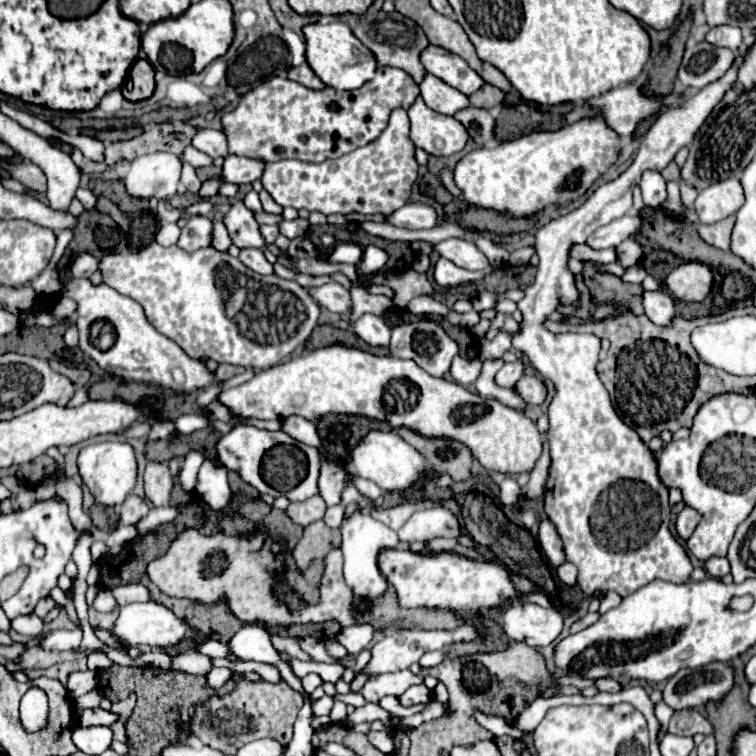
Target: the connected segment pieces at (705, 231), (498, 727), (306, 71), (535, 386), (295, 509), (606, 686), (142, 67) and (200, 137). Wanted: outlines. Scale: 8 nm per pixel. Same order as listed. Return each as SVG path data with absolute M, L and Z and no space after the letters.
M728 216L728 218L724 218L724 220L714 222L714 224L708 224L708 226L696 224L696 228L698 228L700 238L702 238L706 244L710 244L710 246L714 246L714 248L720 248L720 250L728 250L728 248L730 248L730 234L732 234L732 224L734 224L734 220L736 220L734 216Z
M481 711L474 713L476 721L489 730L494 736L509 735L514 739L521 739L525 732L522 732L512 725L504 722L502 718L493 715L486 715Z
M300 64L300 66L290 68L290 70L288 70L288 78L294 80L294 82L300 82L300 84L304 84L306 88L312 88L312 90L324 88L324 82L312 72L312 68L308 68L308 64Z
M522 376L522 378L516 382L514 388L516 388L516 392L522 396L524 402L534 404L534 406L542 404L542 402L546 400L546 394L548 394L546 384L544 384L540 378L536 378L536 376Z
M320 494L308 498L306 502L290 502L286 514L290 516L290 520L298 526L308 526L310 522L322 518L326 512L326 502L322 500Z
M598 678L598 680L594 682L594 686L596 686L598 690L602 690L602 692L618 692L618 690L622 688L614 678Z
M138 58L132 64L132 68L120 88L122 88L122 94L126 100L138 102L138 100L150 98L154 92L154 68L150 66L150 62L144 58Z
M202 128L198 130L194 136L192 136L192 146L212 158L218 158L218 156L228 156L228 150L226 150L226 140L224 140L224 134L220 130L210 130L210 128Z

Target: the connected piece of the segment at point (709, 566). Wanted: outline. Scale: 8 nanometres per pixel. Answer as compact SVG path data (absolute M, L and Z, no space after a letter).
M712 556L712 558L708 558L708 560L704 562L704 568L708 570L710 576L714 576L714 578L722 578L724 574L730 572L730 562L728 562L728 558Z

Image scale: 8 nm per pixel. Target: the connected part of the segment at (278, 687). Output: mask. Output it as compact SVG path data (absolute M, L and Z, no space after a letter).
M232 672L232 680L236 686L230 694L212 696L204 704L196 706L190 720L190 734L200 738L202 744L224 754L236 754L236 750L246 742L266 736L278 740L282 746L288 746L292 740L292 724L304 702L302 694L292 690L284 680L278 684L270 684L266 680L250 682L238 672Z

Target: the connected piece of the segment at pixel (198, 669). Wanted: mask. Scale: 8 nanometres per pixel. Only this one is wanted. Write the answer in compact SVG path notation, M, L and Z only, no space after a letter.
M176 654L172 656L172 668L186 672L186 674L202 674L210 670L210 658L202 656L202 654Z

